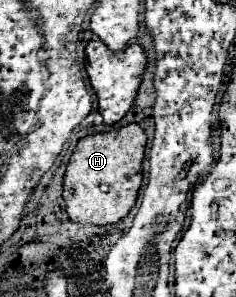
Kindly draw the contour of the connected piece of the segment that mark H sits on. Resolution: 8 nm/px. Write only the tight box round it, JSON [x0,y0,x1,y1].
[64,123,146,225]

